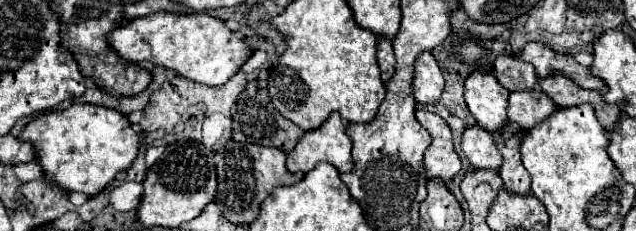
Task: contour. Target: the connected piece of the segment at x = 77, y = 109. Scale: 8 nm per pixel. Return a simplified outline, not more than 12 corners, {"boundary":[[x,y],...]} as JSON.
{"boundary":[[91,103],[43,113],[33,143],[57,185],[101,193],[131,167],[139,133]]}

